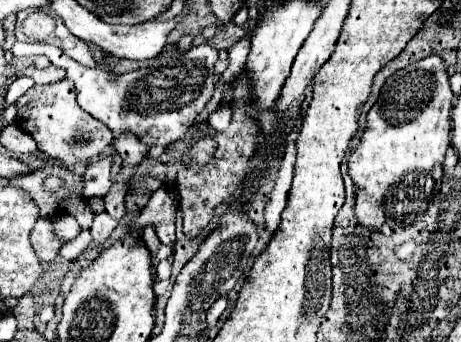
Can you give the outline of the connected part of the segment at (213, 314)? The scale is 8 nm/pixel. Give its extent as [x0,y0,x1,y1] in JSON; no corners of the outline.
[206,298,228,326]

